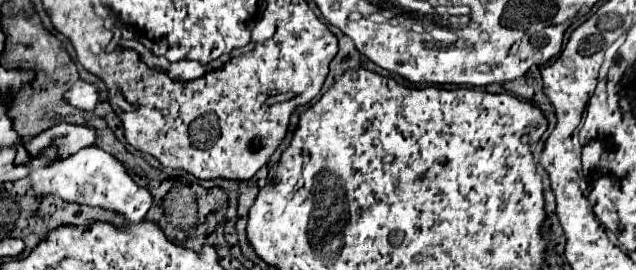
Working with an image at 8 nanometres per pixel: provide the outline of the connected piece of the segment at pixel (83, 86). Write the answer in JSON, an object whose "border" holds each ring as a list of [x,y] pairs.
{"border":[[[79,80],[73,84],[73,88],[69,92],[65,92],[65,100],[71,106],[77,106],[81,110],[95,110],[95,106],[99,102],[99,90],[95,84]]]}

